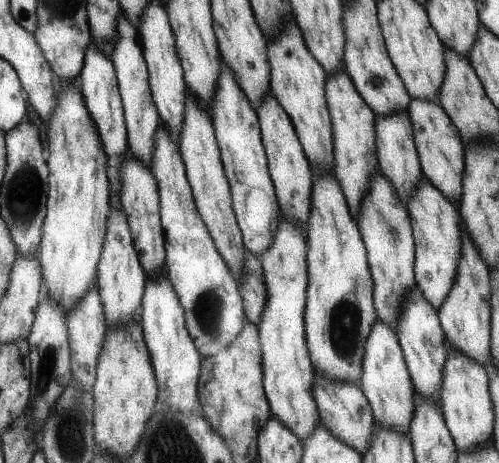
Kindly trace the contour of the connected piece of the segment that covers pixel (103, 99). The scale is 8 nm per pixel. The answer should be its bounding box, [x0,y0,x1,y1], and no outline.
[78,39,126,210]

